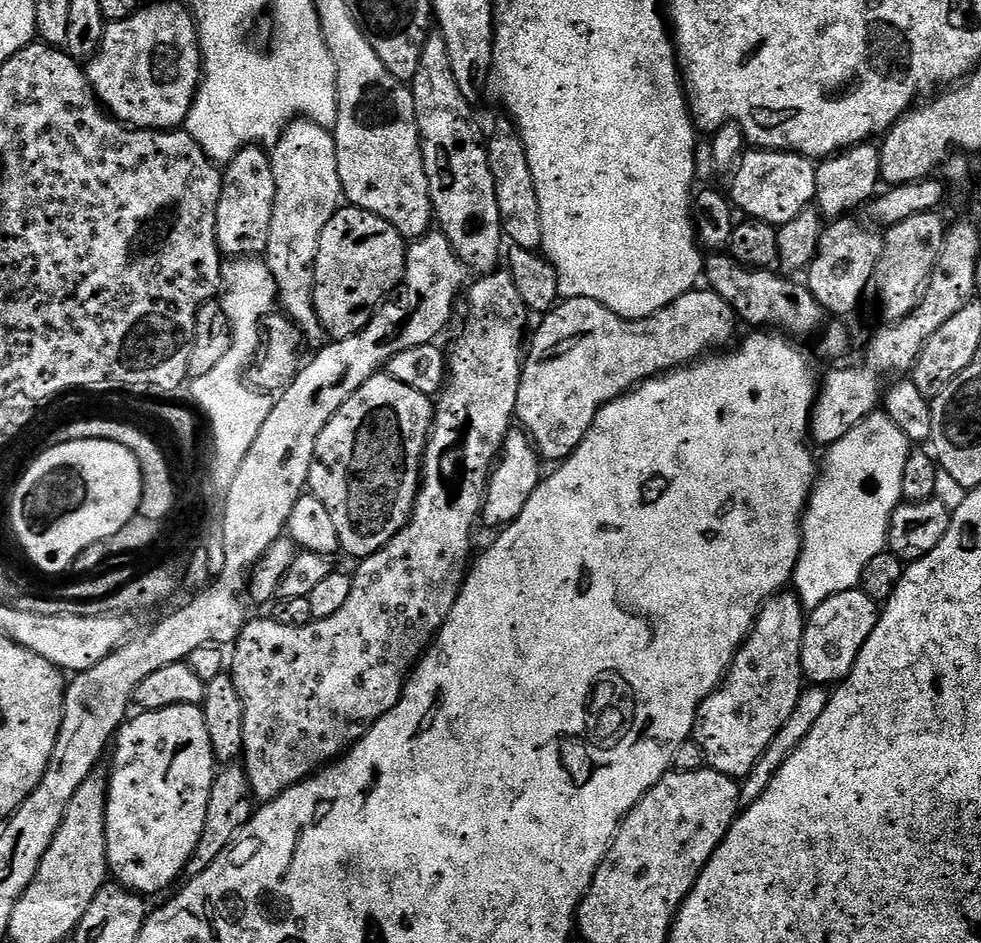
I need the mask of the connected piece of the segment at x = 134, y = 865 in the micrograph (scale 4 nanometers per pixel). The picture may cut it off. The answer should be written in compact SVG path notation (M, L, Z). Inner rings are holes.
M201 705L166 706L166 710L141 711L136 715L140 716L133 715L121 724L111 753L106 806L108 871L115 883L123 884L134 892L167 893L167 888L180 875L185 875L198 846L198 838L202 838L202 826L206 826L206 802L210 802L210 786L218 771L218 761L212 749L210 733L206 731L206 718Z

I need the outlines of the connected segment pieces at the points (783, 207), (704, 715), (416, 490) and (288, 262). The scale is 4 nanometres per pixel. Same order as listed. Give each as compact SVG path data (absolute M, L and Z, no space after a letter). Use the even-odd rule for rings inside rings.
M748 150L740 157L732 176L730 199L735 207L741 208L748 218L761 220L777 226L798 218L804 208L809 207L816 198L816 164L809 157L799 156L796 152L775 150Z
M785 590L762 605L760 614L748 633L747 640L736 651L732 665L728 667L720 682L719 688L704 701L696 715L692 727L692 739L702 750L705 765L733 778L743 778L754 770L756 760L762 758L762 750L774 742L774 734L782 730L786 718L794 714L794 706L798 706L798 698L802 691L802 673L800 670L800 651L804 637L806 608L799 595Z
M377 374L356 391L338 414L326 422L318 434L314 462L310 466L307 491L326 506L338 530L341 549L355 558L373 556L385 548L412 519L416 496L420 493L420 473L428 435L432 432L433 401L418 394L411 386L398 382L387 374Z
M297 118L288 123L270 155L276 193L266 263L276 283L276 298L283 315L310 339L323 341L326 333L312 305L312 263L326 222L330 222L342 206L344 191L338 178L336 138L313 120Z

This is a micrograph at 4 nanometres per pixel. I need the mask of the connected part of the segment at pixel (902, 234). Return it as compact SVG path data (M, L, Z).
M939 211L914 214L904 222L898 222L887 229L882 236L880 255L876 258L874 274L868 283L867 295L876 296L876 304L880 307L881 321L895 322L903 320L912 310L914 301L924 285L928 283L928 275L936 265L940 253L940 241L944 239L946 223Z

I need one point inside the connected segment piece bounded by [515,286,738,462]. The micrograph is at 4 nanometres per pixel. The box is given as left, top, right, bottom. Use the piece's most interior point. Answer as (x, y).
(583, 356)

